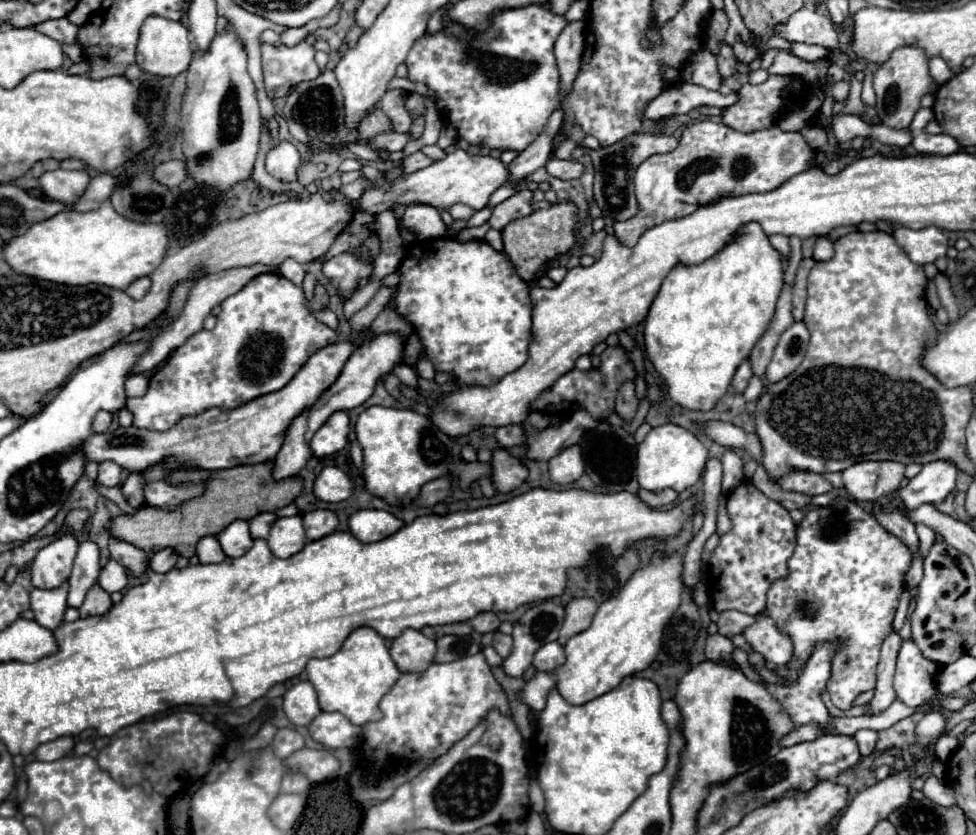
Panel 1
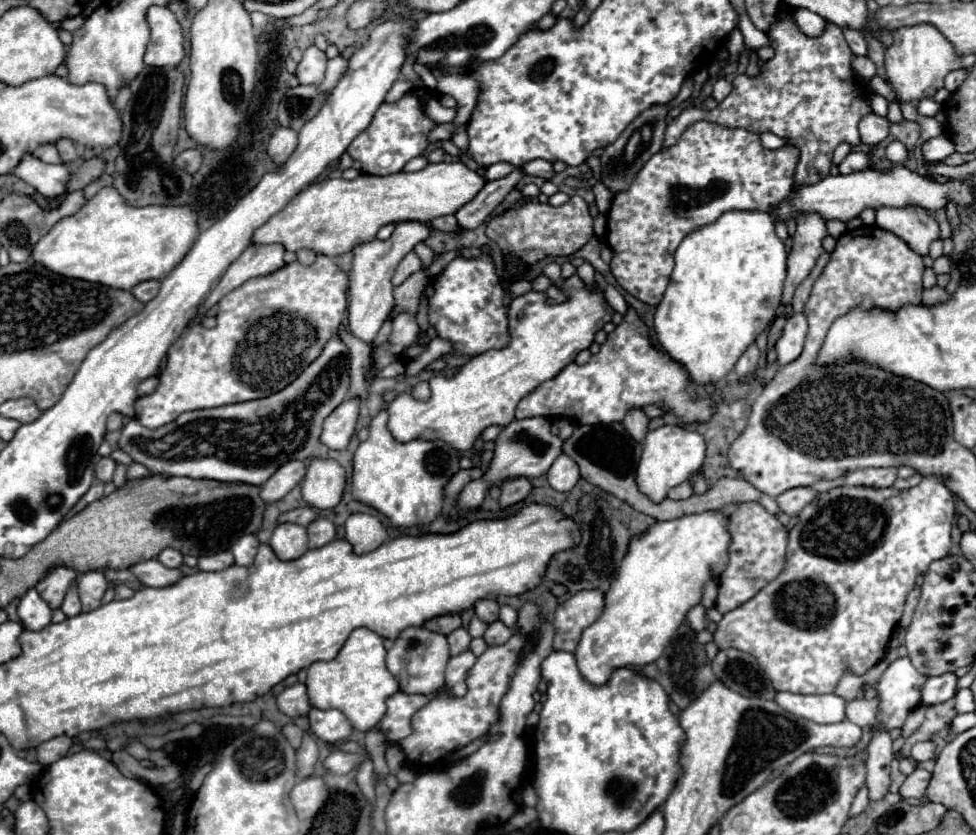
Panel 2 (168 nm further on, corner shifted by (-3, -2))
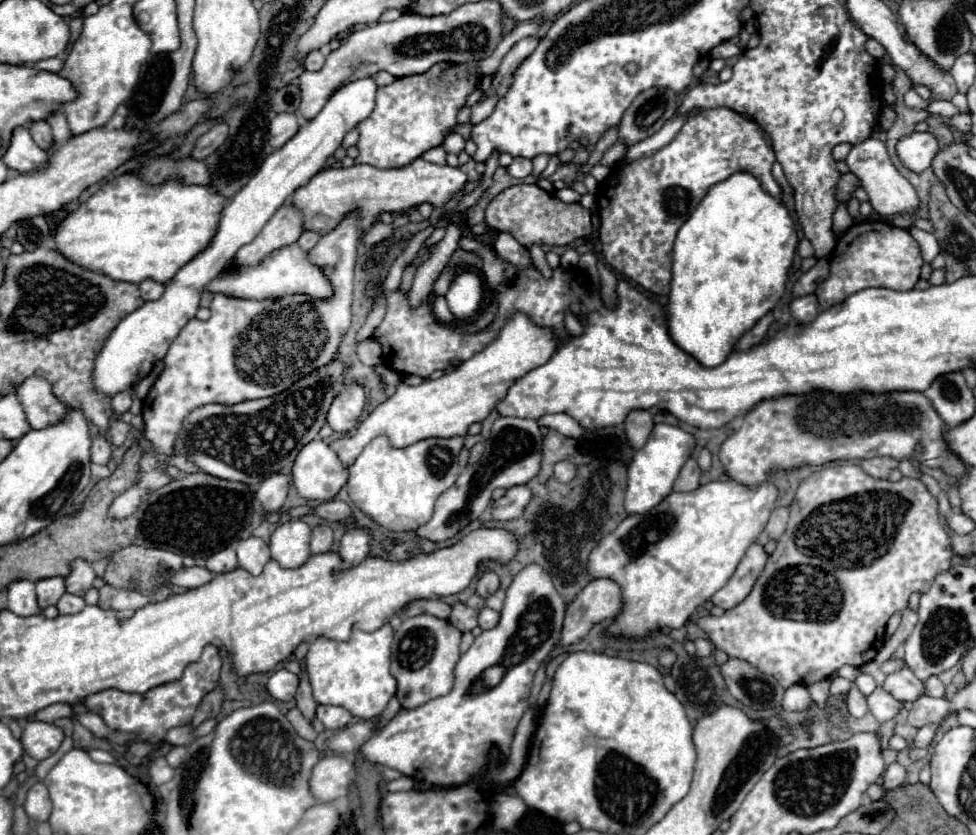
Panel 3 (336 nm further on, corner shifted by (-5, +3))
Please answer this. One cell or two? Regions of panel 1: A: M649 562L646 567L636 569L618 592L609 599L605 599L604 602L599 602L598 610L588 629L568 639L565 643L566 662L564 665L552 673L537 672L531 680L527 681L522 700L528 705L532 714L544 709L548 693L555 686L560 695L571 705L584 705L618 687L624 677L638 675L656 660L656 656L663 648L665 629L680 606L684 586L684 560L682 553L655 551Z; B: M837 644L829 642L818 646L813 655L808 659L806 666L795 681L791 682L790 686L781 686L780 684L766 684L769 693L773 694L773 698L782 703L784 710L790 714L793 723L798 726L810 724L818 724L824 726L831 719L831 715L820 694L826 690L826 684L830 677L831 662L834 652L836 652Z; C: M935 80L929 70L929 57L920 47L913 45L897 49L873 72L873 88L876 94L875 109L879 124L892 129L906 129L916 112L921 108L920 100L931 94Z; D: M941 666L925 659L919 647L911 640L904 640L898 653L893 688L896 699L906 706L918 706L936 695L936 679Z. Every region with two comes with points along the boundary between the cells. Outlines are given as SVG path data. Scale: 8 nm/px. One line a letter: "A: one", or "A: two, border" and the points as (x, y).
A: one
B: one
C: one
D: one

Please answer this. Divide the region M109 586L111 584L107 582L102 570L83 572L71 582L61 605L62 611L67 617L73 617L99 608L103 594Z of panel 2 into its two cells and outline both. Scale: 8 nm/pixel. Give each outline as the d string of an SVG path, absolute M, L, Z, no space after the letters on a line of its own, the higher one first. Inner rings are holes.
M102 570L83 572L78 576L78 592L82 612L93 611L102 605L103 594L111 584L107 582Z
M75 578L75 580L71 582L61 609L67 617L73 617L82 613L82 604L78 592L78 578Z

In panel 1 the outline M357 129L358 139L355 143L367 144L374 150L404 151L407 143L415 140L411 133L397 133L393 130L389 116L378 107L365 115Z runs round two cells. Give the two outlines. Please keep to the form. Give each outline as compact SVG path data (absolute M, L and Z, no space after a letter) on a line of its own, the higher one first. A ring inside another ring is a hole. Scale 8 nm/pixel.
M376 107L374 111L365 115L358 129L358 139L355 143L370 144L370 141L376 135L384 134L386 131L393 130L392 121L386 116L382 109Z
M391 130L373 137L369 147L374 150L384 149L388 152L404 151L405 146L411 140L415 140L415 137L413 137L411 133L397 133L397 131Z

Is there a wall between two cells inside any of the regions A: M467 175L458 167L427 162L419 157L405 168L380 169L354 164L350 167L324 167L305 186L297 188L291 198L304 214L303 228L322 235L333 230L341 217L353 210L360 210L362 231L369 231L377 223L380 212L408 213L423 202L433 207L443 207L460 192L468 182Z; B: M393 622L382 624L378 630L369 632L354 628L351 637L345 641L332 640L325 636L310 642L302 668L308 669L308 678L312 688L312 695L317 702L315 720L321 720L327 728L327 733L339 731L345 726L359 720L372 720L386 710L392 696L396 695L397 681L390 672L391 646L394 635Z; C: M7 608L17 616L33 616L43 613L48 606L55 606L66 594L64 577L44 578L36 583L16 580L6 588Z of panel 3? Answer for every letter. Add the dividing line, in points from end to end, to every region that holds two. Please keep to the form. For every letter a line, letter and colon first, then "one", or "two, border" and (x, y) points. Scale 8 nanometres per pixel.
A: one
B: two, border (317, 705), (340, 705), (345, 707), (355, 719)
C: two, border (35, 583), (36, 601), (40, 612)

